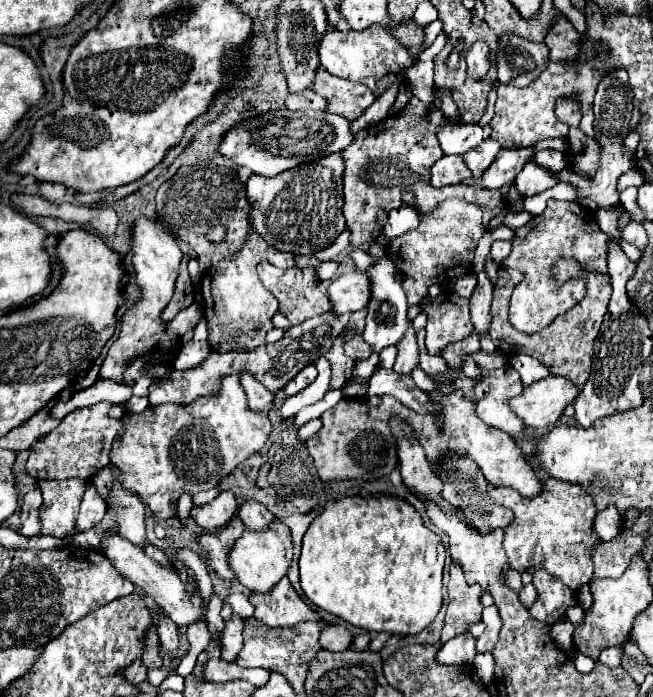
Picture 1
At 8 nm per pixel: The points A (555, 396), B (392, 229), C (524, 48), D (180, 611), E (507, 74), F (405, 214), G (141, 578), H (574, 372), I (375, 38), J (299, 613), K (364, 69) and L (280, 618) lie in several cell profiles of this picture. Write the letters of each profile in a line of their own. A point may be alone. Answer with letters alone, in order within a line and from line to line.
A
B F
C E
D G
H
I K
J L

